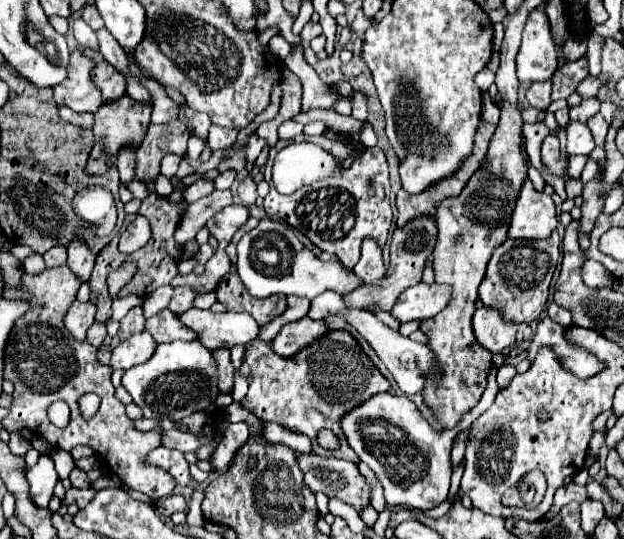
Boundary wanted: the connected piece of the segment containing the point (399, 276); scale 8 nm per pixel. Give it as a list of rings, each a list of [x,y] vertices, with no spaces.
[[[416,217],[416,221],[408,221],[408,225],[396,227],[394,235],[392,235],[392,243],[390,243],[390,269],[388,269],[386,279],[376,287],[360,285],[360,289],[354,289],[352,293],[348,293],[344,297],[346,305],[348,307],[356,307],[356,309],[372,311],[372,305],[378,303],[382,309],[392,309],[392,305],[396,303],[398,295],[404,289],[420,283],[424,267],[426,267],[426,261],[432,255],[434,245],[436,245],[436,233],[438,233],[438,227],[436,227],[436,219],[434,217]]]

